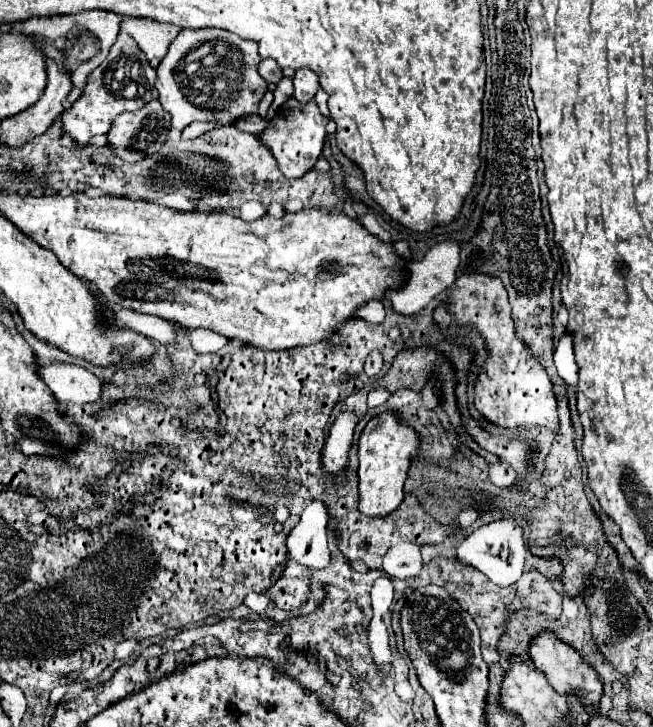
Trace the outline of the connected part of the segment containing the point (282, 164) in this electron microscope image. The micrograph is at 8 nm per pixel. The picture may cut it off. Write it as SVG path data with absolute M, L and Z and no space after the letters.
M290 98L278 108L270 126L260 134L260 140L270 148L270 152L278 160L280 172L286 178L302 178L308 170L312 170L316 160L322 156L322 148L326 142L326 122L328 118L320 114L314 100L306 106L300 106L294 98Z

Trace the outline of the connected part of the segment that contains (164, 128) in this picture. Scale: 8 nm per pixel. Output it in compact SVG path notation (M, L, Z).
M152 100L144 108L140 108L136 112L124 112L112 122L112 128L108 132L108 148L122 162L134 164L134 162L140 162L144 158L156 154L158 150L162 150L168 130L170 130L170 114L160 106L158 100Z

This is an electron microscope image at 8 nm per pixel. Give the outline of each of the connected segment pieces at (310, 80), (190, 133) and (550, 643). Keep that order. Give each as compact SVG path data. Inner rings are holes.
M298 68L292 80L294 80L294 98L302 104L312 100L316 90L320 88L318 78L316 78L314 70L310 70L310 68Z
M194 122L194 124L190 124L188 128L185 128L181 133L182 140L191 140L196 138L196 136L200 136L200 134L204 134L204 132L208 132L208 130L212 130L212 128L216 128L218 124L212 124L212 122Z
M540 632L538 636L534 636L530 640L530 658L534 662L534 666L538 666L538 670L546 672L552 688L560 694L568 692L568 690L574 690L582 704L584 706L596 706L598 708L598 702L600 702L600 694L602 694L602 682L600 682L600 676L598 672L580 656L580 652L572 646L568 646L566 642L562 642L560 638L554 636L554 632Z

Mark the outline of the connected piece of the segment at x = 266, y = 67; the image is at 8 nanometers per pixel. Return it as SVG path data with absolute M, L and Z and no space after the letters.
M262 60L260 62L260 74L268 80L268 82L274 82L274 84L278 84L280 82L280 78L282 78L282 68L274 62L274 60Z

